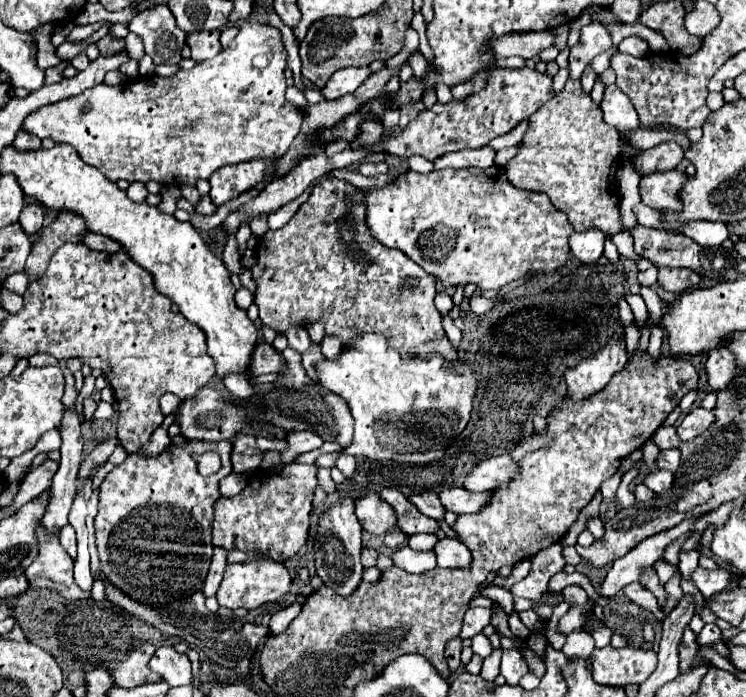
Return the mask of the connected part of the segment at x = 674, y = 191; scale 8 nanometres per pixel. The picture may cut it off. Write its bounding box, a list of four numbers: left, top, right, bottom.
[640,169,688,211]

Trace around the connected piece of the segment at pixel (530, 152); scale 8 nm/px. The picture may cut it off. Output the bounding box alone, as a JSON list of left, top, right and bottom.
[504,79,626,235]

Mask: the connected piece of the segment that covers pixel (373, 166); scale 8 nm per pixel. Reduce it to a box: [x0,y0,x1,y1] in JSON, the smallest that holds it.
[358,161,388,177]

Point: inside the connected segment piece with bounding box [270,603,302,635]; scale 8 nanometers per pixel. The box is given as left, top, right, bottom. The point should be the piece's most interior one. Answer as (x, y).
(281, 619)

